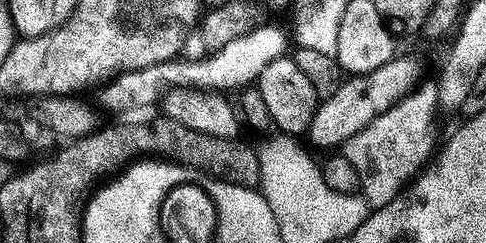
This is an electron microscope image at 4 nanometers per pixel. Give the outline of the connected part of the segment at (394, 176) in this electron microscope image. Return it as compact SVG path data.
M419 81L418 85L403 95L392 108L388 108L388 112L376 116L376 120L372 120L363 130L356 132L356 136L349 138L345 146L341 147L341 154L355 166L356 172L360 176L358 189L365 198L367 207L377 208L396 200L396 196L402 193L431 161L432 155L439 145L438 110L440 111L440 99L437 81Z

